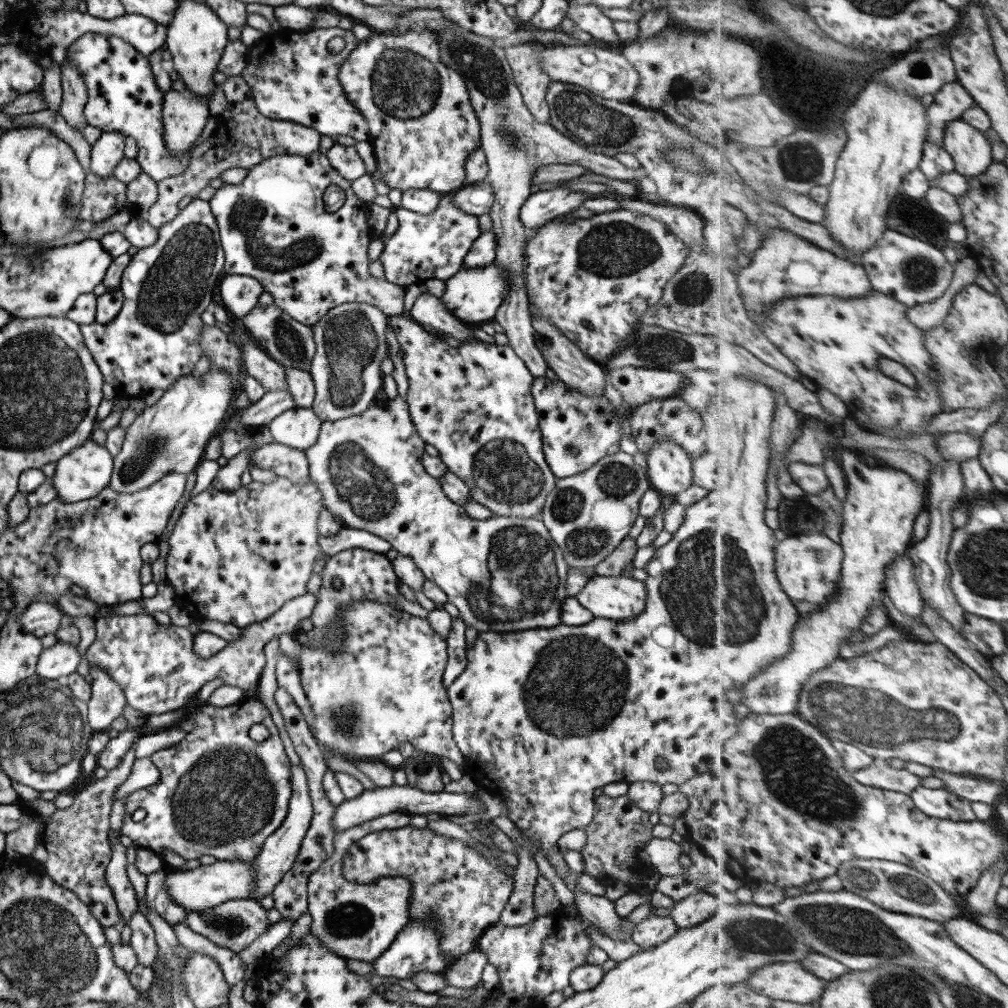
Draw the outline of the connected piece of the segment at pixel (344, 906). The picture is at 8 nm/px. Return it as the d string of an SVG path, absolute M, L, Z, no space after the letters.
M393 812L378 816L337 834L334 852L307 882L308 910L312 917L311 931L321 944L338 956L373 963L394 942L397 934L409 923L412 883L406 877L377 878L370 884L348 882L342 874L343 854L351 844L364 836L382 830L398 830L409 826L411 814Z

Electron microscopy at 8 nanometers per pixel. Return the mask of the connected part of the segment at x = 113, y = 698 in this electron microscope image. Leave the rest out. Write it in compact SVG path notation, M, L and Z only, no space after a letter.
M92 663L89 666L91 698L88 701L88 722L93 732L108 732L110 724L122 715L126 696L115 681L102 667Z

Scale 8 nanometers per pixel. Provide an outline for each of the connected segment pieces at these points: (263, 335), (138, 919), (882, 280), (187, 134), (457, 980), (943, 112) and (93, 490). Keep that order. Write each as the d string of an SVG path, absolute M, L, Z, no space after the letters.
M257 304L252 310L240 320L246 330L252 334L258 344L264 348L264 352L276 362L286 368L309 371L315 356L315 342L313 328L289 317L283 310L276 305L270 304L263 306Z
M137 909L127 926L131 928L129 945L134 949L139 964L151 967L156 960L159 946L150 921Z
M888 230L883 240L868 250L862 264L871 275L875 290L891 295L910 307L942 298L952 286L956 272L955 264L938 246L896 230Z
M187 89L165 94L162 123L164 145L170 153L188 153L194 148L210 117L208 103Z
M470 950L466 954L454 957L454 961L443 973L447 980L447 986L476 987L480 984L481 972L488 963L485 953L479 950Z
M960 82L944 86L936 95L936 103L930 107L931 128L927 143L945 147L947 128L956 120L963 119L964 114L978 106L974 96Z
M89 438L82 446L71 450L57 460L55 475L52 477L58 499L65 503L73 503L94 498L101 490L109 486L113 473L113 456L105 445Z

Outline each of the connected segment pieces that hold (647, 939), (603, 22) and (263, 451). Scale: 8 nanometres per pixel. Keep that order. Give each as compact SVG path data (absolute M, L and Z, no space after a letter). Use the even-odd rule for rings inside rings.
M652 914L633 926L630 939L642 949L649 949L668 940L678 929L672 917Z
M594 3L586 6L569 6L567 16L575 23L576 28L584 30L598 40L613 44L619 42L619 34L615 31L614 23Z
M269 443L254 449L249 456L250 465L273 470L277 476L285 476L296 484L309 480L309 462L305 451L290 448L286 444Z

